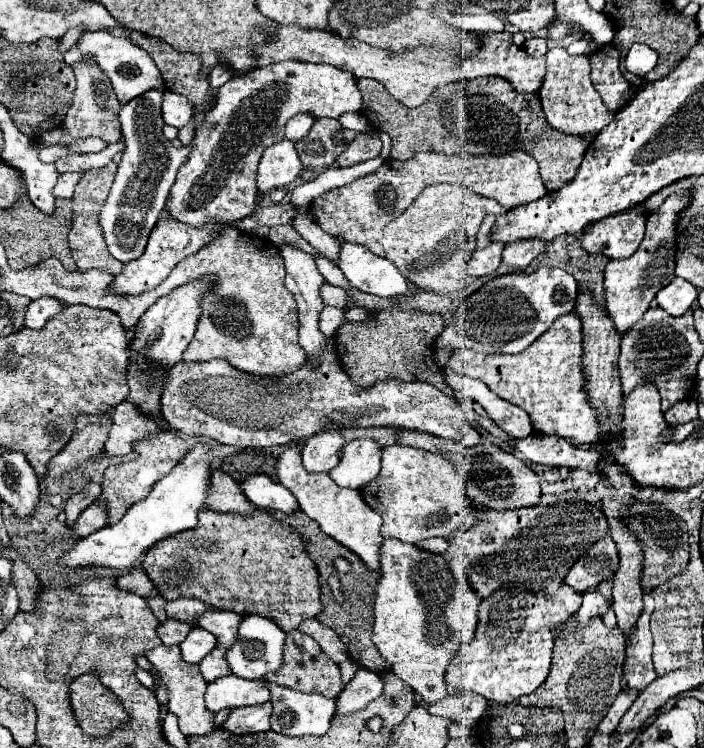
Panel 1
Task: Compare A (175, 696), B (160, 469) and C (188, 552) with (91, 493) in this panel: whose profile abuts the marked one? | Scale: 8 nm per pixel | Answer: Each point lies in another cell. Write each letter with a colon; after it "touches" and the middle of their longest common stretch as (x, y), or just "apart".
A: apart
B: touches (100, 492)
C: apart

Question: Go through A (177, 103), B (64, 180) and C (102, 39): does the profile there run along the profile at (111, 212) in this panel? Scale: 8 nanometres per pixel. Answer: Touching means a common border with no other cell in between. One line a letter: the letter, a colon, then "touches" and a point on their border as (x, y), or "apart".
A: touches (161, 107)
B: apart
C: touches (142, 94)

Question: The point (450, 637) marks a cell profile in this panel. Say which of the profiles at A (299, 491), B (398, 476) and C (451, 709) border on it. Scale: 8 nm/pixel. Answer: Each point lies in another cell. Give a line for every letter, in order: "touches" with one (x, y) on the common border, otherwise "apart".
A: touches (379, 555)
B: touches (400, 540)
C: touches (438, 700)

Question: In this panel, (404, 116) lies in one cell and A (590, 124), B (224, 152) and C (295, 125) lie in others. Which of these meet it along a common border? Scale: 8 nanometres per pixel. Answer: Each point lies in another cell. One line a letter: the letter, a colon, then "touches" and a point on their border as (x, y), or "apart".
A: touches (549, 123)
B: touches (360, 93)
C: apart

